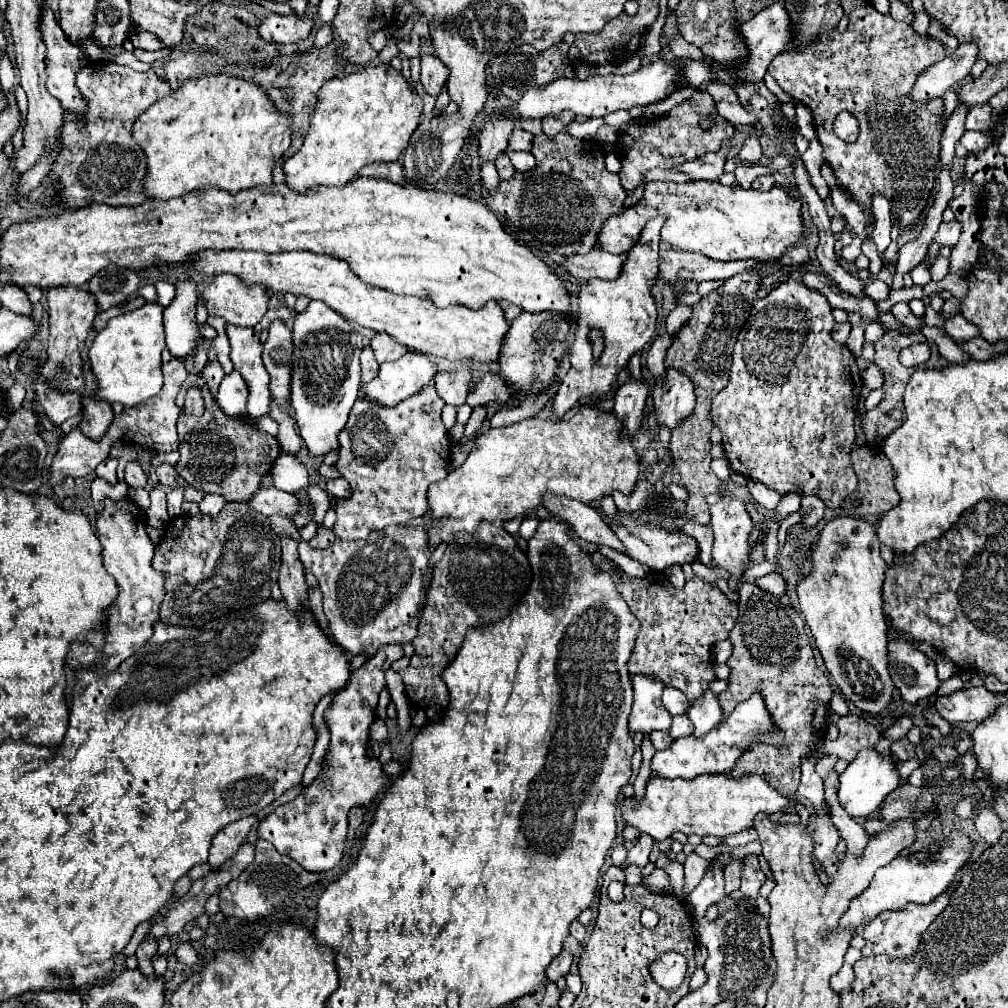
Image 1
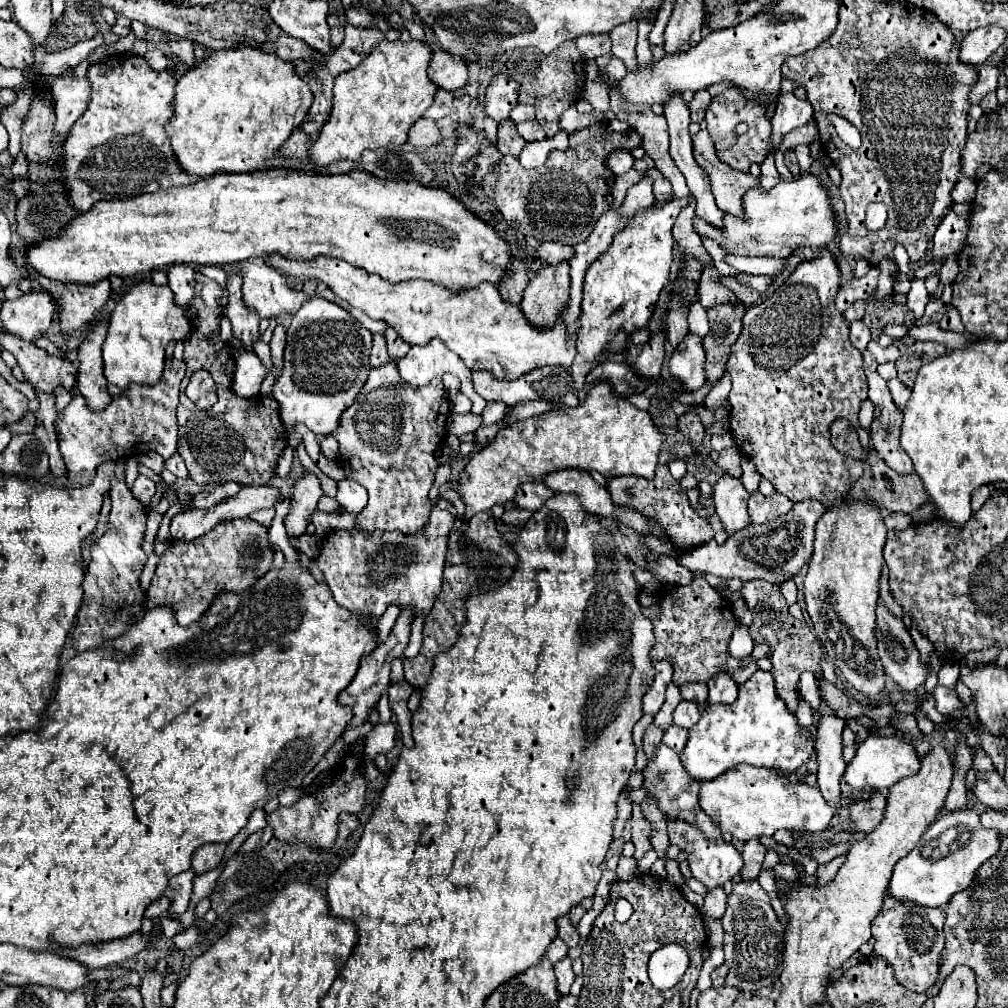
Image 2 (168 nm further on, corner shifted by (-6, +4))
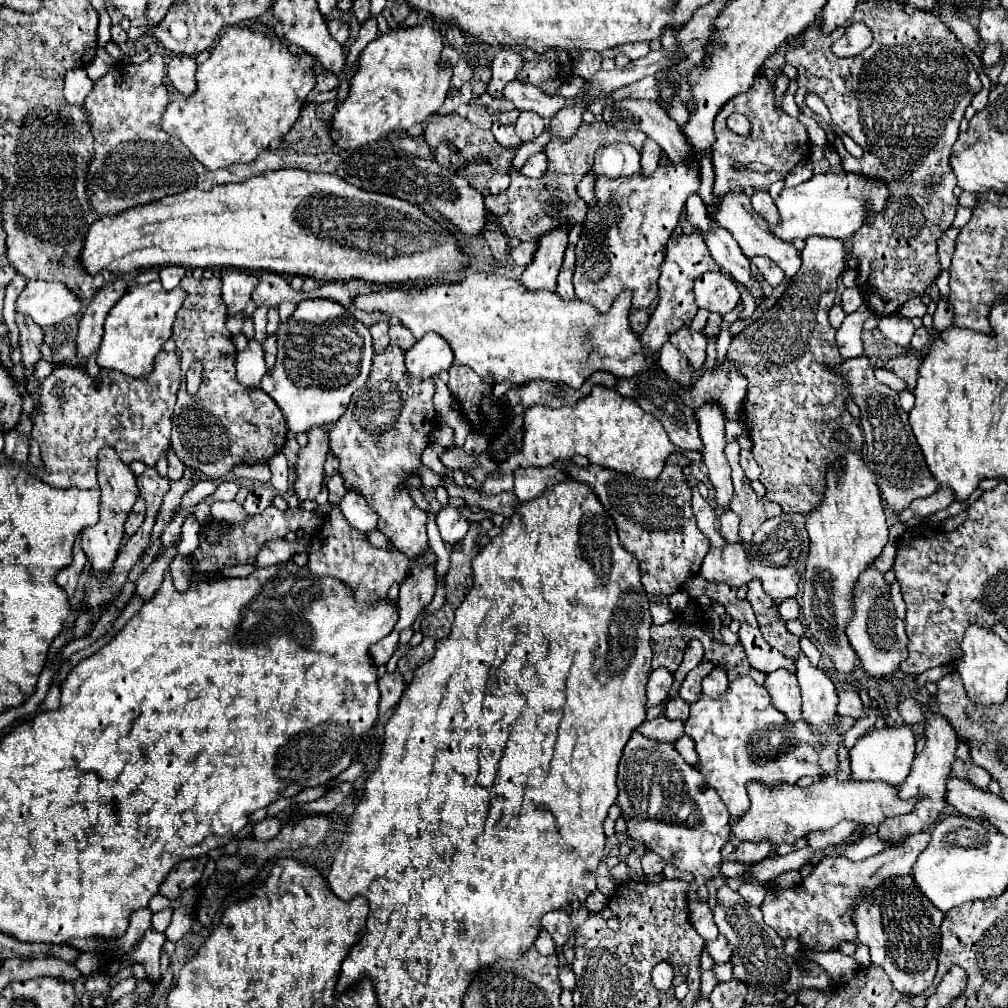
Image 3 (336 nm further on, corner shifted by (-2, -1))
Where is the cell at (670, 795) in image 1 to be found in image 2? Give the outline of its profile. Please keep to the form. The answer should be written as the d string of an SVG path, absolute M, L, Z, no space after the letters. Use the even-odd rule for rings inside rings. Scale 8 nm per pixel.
M735 766L715 780L701 782L699 806L721 832L729 832L743 842L757 836L773 836L779 828L823 832L835 816L835 808L823 800L817 786L811 788L805 782L791 784L773 770L755 766Z

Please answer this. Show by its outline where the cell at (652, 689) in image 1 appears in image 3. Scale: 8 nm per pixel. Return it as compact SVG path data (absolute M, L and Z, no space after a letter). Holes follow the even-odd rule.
M665 667L651 671L649 683L647 683L647 707L661 705L667 699L671 685L673 685L673 673L669 673Z

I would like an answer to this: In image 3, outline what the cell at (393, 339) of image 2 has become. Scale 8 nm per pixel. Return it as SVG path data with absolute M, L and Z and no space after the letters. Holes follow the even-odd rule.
M393 325L393 327L389 327L389 339L391 339L393 345L401 347L403 351L411 349L411 347L415 345L415 341L417 341L417 339L413 337L413 333L409 333L409 329L403 327L403 325Z

